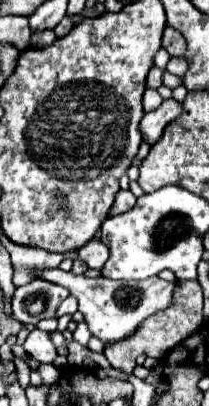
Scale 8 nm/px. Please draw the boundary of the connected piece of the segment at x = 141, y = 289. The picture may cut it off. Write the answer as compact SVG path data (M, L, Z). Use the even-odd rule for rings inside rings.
M54 268L54 270L42 270L40 278L68 288L70 294L78 298L78 310L84 314L90 332L98 336L104 344L130 336L146 316L168 308L172 302L170 282L162 280L160 276L152 276L142 282L124 282L124 280L108 280L102 276L86 278Z

